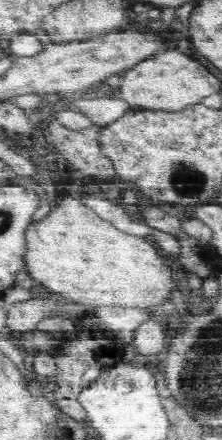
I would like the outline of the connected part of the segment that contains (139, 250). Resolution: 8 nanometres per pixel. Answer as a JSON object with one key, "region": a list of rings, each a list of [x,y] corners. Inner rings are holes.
{"region":[[[65,197],[57,205],[57,210],[55,212],[50,212],[46,217],[41,219],[39,222],[33,222],[31,226],[31,232],[27,232],[27,242],[29,244],[29,251],[26,254],[26,268],[28,269],[28,274],[35,279],[38,284],[42,284],[50,288],[53,294],[59,294],[60,297],[64,297],[68,300],[79,302],[84,305],[96,306],[129,306],[129,308],[142,308],[151,310],[158,305],[165,303],[171,303],[171,298],[173,298],[173,292],[179,288],[179,278],[175,278],[175,270],[167,264],[167,260],[163,258],[161,250],[157,250],[153,244],[149,244],[146,238],[139,238],[139,236],[131,236],[127,232],[115,228],[112,222],[103,220],[95,210],[91,210],[89,206],[85,206],[81,200],[77,198]]]}

